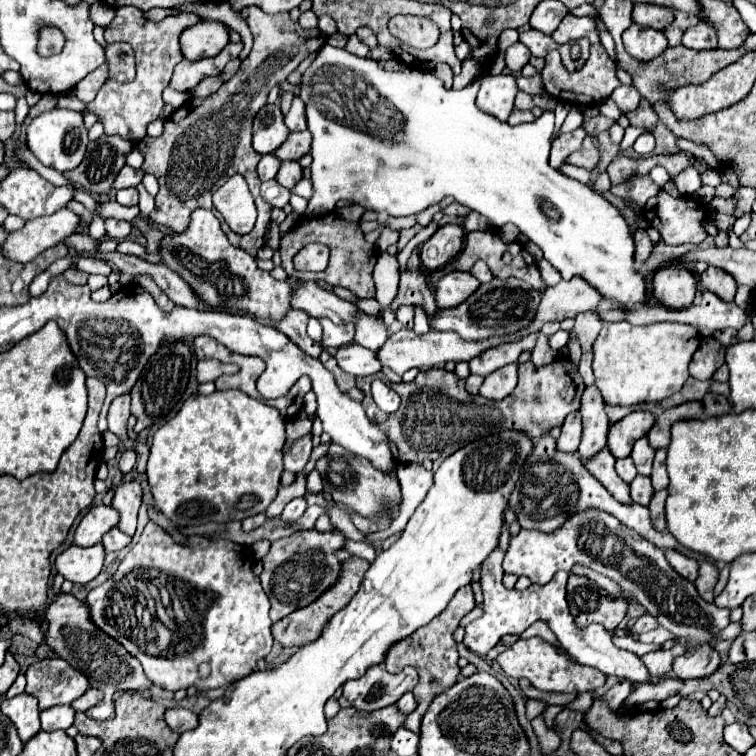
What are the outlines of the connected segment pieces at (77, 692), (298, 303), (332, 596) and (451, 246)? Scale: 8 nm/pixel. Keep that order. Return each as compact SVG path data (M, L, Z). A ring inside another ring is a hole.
M42 659L26 671L26 693L40 701L40 709L70 705L90 689L88 679L64 659Z
M300 281L300 285L292 289L292 309L306 311L316 319L328 317L334 323L354 323L354 313L358 311L356 305L322 289L316 281Z
M352 557L350 561L344 561L344 565L342 565L342 575L340 575L338 583L336 583L332 589L328 589L320 599L316 599L316 603L312 603L312 605L308 605L308 607L304 607L304 609L300 609L300 611L294 611L292 615L288 615L288 617L284 617L284 619L280 619L280 621L276 621L276 623L272 625L272 635L274 635L274 639L276 639L282 647L302 647L302 645L306 645L306 643L318 639L318 635L320 635L322 627L326 625L326 621L328 621L336 611L340 611L342 607L346 607L348 601L354 597L356 589L358 589L360 583L362 583L364 573L368 571L368 567L370 567L370 563L364 561L364 559L360 559L360 557Z
M458 225L440 227L420 249L422 265L428 271L438 271L446 267L462 249L464 231Z

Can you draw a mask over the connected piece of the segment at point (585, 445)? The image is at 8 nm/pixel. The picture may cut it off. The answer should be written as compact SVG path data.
M590 385L582 395L582 443L578 447L580 459L590 459L600 451L600 447L606 447L606 435L610 429L608 417L604 413L604 403L600 397L600 391Z

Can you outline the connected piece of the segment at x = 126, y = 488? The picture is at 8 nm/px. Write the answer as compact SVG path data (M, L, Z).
M138 481L122 483L122 485L116 489L112 507L120 513L118 529L124 531L124 533L130 535L130 537L132 537L134 531L136 531L136 515L138 515L140 503L142 503L142 489L140 489L140 483L138 483Z

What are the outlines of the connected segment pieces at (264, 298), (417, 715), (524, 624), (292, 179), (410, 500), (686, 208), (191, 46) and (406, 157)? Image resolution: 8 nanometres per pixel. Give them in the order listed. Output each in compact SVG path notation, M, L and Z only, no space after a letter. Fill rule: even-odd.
M196 209L190 215L188 229L180 235L166 235L158 253L166 267L176 271L196 295L210 307L236 307L262 319L284 319L290 311L290 285L286 281L276 281L268 271L256 267L256 259L246 251L232 247L220 227L220 221L208 209ZM214 261L220 261L218 279L214 277Z
M464 585L456 591L456 595L450 599L448 607L436 617L432 619L426 627L420 627L414 635L406 637L404 641L396 643L388 655L386 655L386 661L384 661L384 669L386 671L392 671L392 673L400 673L406 665L412 665L418 669L418 675L420 675L420 681L418 685L414 687L414 697L418 699L418 709L414 713L408 715L406 719L406 727L412 729L414 733L420 731L420 721L422 721L422 715L426 713L428 705L432 703L432 699L436 695L440 695L442 691L450 689L456 681L458 681L458 675L460 675L460 667L458 667L458 651L456 651L456 641L452 639L452 633L454 629L458 627L460 619L470 613L474 609L474 597L472 597L472 587L470 585Z
M496 547L496 551L492 551L492 555L488 555L488 559L484 559L484 563L480 565L480 585L482 585L482 595L484 595L484 603L482 603L484 613L482 613L480 619L472 621L466 627L466 635L464 635L464 645L472 653L484 657L504 635L520 635L532 623L544 621L544 623L548 623L550 631L562 643L562 649L568 655L572 655L578 663L596 667L604 675L616 675L616 677L622 677L622 679L630 679L634 683L646 683L650 679L650 673L642 665L640 657L630 653L630 651L622 651L622 649L614 647L612 635L602 625L592 623L584 629L576 627L574 617L572 617L568 603L566 603L566 581L568 581L566 571L558 571L554 575L554 579L546 585L530 585L524 591L506 589L502 585L502 575L504 575L502 559L504 559L504 551L500 547Z
M282 161L280 171L278 171L278 175L276 175L276 181L278 181L282 187L292 189L300 179L302 179L302 167L298 165L298 161Z
M398 465L396 477L402 491L398 515L394 517L394 521L386 530L367 534L366 542L368 543L381 542L398 531L402 531L410 515L414 513L414 509L418 507L418 503L424 499L424 495L428 493L432 485L432 471L426 471L422 465Z
M666 191L652 197L644 207L646 221L656 227L666 245L700 243L706 239L704 221L708 217L700 205L688 197L674 199Z
M200 21L180 35L182 55L188 61L216 57L228 45L228 27L220 21Z
M324 45L318 53L318 57L314 59L314 63L304 71L302 75L302 83L300 83L300 99L306 105L306 123L308 123L308 131L312 133L312 167L310 167L310 179L312 179L312 187L314 193L308 199L308 209L304 213L304 217L316 217L316 215L328 215L328 211L336 209L336 203L340 199L348 199L352 203L358 203L366 209L372 209L380 215L392 215L392 217L406 217L406 215L416 215L420 211L424 211L426 207L440 203L444 197L454 197L460 205L478 211L480 215L488 217L488 221L494 227L502 227L506 223L514 223L520 233L524 233L532 243L536 243L542 253L544 259L562 275L564 281L572 279L572 277L582 277L586 283L590 283L604 299L612 299L616 301L616 305L624 311L632 311L636 305L646 305L646 285L644 285L644 277L634 269L634 239L630 233L630 225L626 223L622 211L614 205L610 205L602 195L598 195L596 191L592 191L588 185L582 185L570 177L564 177L562 173L558 173L556 169L552 169L548 165L548 153L550 153L550 139L552 139L552 131L554 131L554 113L552 111L544 111L542 117L538 117L532 123L522 123L516 127L510 127L508 123L500 123L496 117L494 119L482 119L484 111L480 111L476 107L476 96L484 75L480 75L478 79L471 84L454 91L454 89L446 89L444 83L440 79L436 79L432 73L428 71L418 71L418 69L410 69L406 67L404 71L386 71L382 69L374 59L366 57L356 57L344 49L336 49L330 45Z

